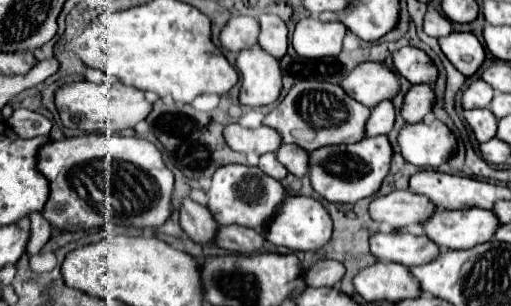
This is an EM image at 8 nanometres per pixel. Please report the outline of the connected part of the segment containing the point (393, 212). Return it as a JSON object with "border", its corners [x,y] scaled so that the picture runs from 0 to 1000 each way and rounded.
{"border":[[[791,618],[736,644],[720,670],[720,696],[732,722],[751,722],[775,748],[802,729],[830,729],[849,696],[849,670],[830,637]]]}

